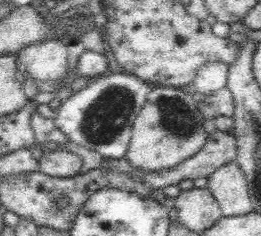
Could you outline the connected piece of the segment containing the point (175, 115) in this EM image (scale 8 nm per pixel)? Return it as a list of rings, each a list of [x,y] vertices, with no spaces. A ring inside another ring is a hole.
[[[152,85],[142,110],[135,118],[130,144],[123,158],[134,168],[160,172],[194,156],[206,144],[209,135],[204,129],[204,115],[197,107],[198,100],[197,96],[179,87],[156,88]]]

